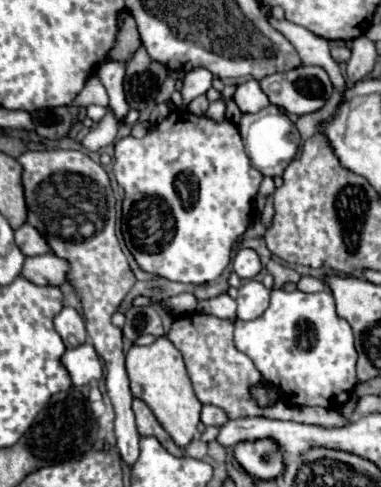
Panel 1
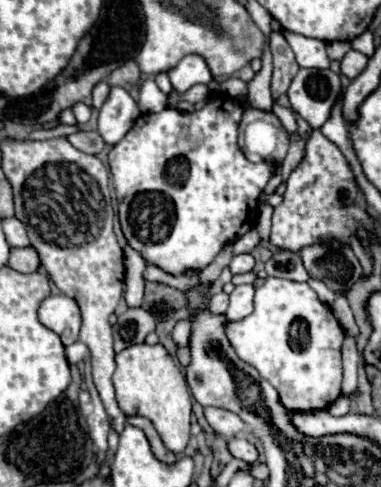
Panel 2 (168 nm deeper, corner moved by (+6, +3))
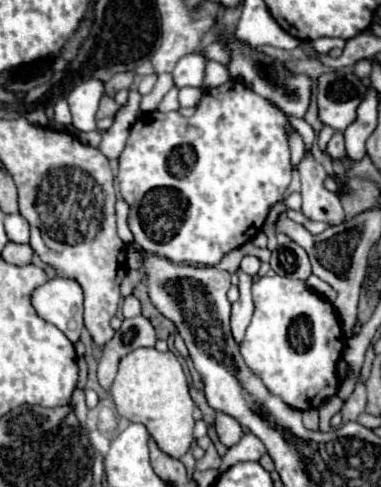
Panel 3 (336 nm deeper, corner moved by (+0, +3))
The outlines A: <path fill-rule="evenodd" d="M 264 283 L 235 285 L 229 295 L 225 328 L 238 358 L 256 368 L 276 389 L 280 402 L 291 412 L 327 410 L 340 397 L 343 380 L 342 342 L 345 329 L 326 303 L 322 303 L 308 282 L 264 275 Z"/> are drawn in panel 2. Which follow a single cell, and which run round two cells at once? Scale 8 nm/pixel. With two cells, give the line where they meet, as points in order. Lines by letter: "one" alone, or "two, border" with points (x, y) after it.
A: two, border (256, 284), (252, 299), (252, 311), (239, 321), (227, 322)

